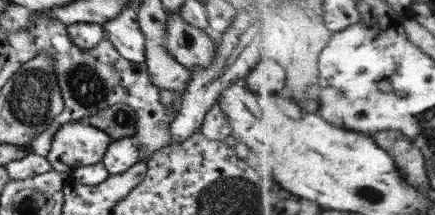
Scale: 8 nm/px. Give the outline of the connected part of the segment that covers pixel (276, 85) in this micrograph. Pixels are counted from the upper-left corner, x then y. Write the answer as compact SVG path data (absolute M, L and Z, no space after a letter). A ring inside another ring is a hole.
M259 60L248 72L247 84L255 91L286 92L286 70L275 60Z

